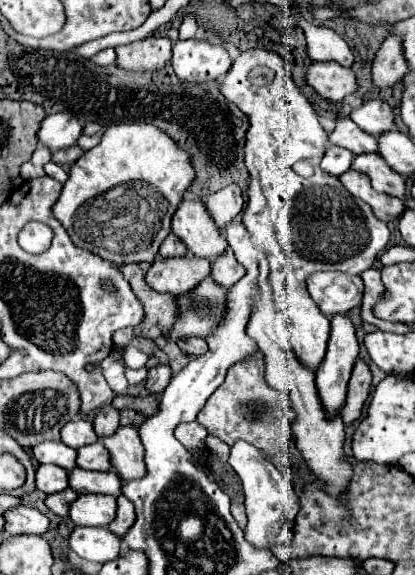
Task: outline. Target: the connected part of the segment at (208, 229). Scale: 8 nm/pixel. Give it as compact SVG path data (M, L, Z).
M182 200L172 218L172 232L186 244L188 252L198 258L216 260L228 248L222 230L200 200Z

